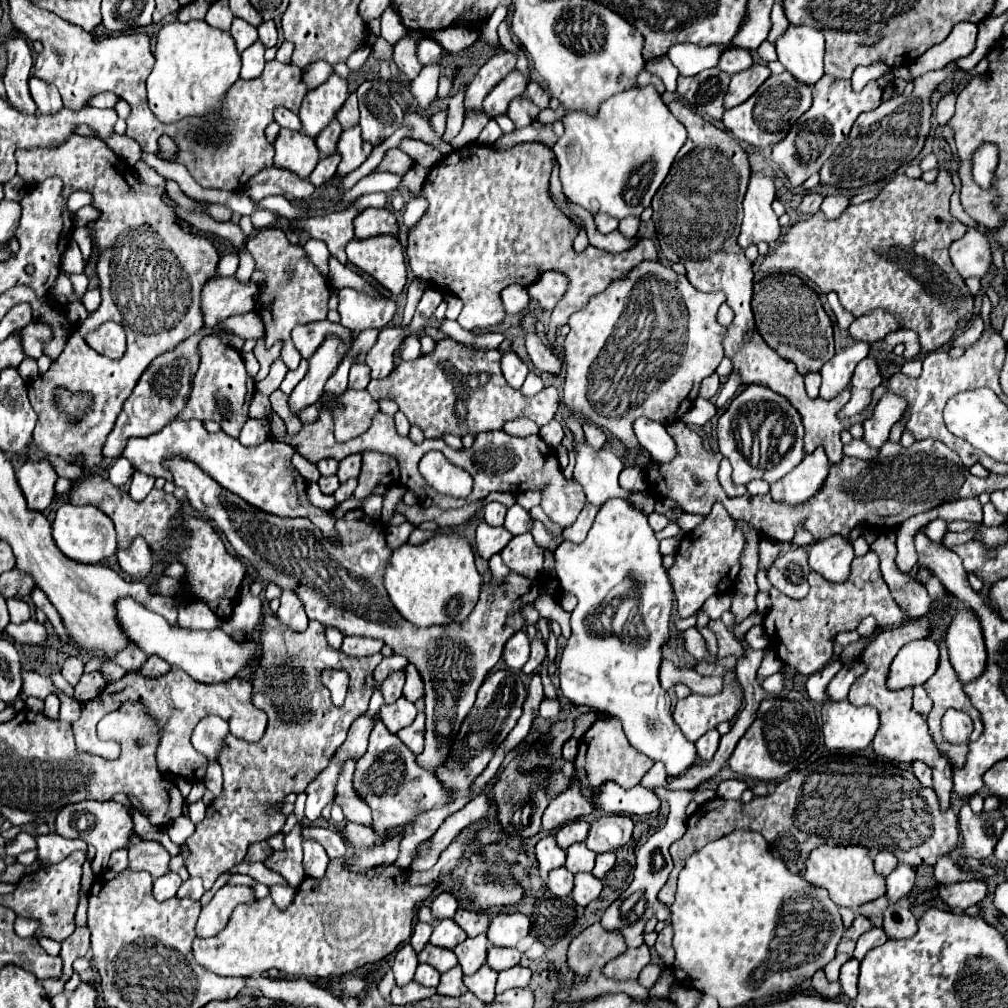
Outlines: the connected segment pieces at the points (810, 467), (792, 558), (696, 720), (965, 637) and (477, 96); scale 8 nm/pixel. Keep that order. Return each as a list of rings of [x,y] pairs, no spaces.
[[[816,447],[814,453],[804,455],[802,463],[798,463],[794,471],[790,471],[778,483],[770,485],[770,495],[774,501],[800,505],[820,491],[822,481],[828,475],[828,469],[830,463],[826,459],[826,453],[822,451],[822,447]]]
[[[794,549],[782,553],[768,567],[770,583],[788,595],[790,599],[804,599],[808,593],[808,553],[806,549]]]
[[[734,671],[724,675],[724,691],[714,697],[690,695],[682,701],[676,701],[674,721],[684,733],[688,741],[696,741],[706,731],[714,729],[722,721],[732,721],[732,717],[740,711],[744,699],[744,691]]]
[[[968,609],[958,611],[946,629],[944,643],[948,647],[950,663],[962,683],[982,675],[986,667],[986,647],[980,621]]]
[[[510,51],[498,53],[494,55],[474,77],[474,81],[468,85],[466,89],[466,107],[468,109],[482,109],[482,101],[484,97],[492,91],[492,87],[506,77],[506,73],[510,73],[516,65],[516,55]]]

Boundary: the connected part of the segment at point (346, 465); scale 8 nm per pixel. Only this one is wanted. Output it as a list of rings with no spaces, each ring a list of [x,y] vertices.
[[[350,455],[346,459],[342,459],[338,463],[338,471],[336,471],[336,477],[340,479],[340,483],[344,483],[346,479],[350,477],[356,477],[360,473],[360,463],[362,461],[362,455]]]

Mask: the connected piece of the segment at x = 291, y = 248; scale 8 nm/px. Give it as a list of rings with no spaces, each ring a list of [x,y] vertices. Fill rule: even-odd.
[[[266,227],[256,231],[256,235],[248,239],[248,251],[256,259],[256,265],[266,273],[266,283],[260,289],[260,295],[256,301],[256,311],[260,313],[266,327],[266,345],[282,343],[282,359],[286,367],[296,369],[302,357],[290,339],[290,331],[294,325],[326,319],[328,297],[330,297],[328,281],[320,275],[316,265],[308,259],[304,247],[292,245],[286,239],[284,229],[280,227]],[[288,269],[294,271],[292,277],[286,275]]]

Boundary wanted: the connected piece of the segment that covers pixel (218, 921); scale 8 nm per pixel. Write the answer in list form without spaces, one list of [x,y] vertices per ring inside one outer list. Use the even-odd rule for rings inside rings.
[[[242,885],[242,887],[222,887],[214,899],[202,909],[198,923],[196,923],[196,935],[198,937],[212,937],[216,935],[226,923],[228,923],[228,915],[232,913],[232,909],[240,903],[252,903],[254,893],[250,887]]]

